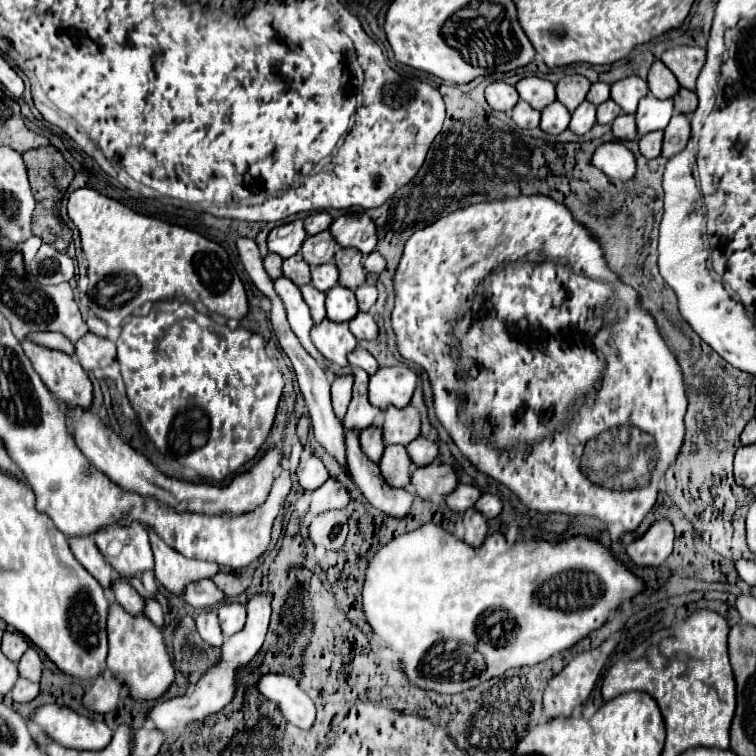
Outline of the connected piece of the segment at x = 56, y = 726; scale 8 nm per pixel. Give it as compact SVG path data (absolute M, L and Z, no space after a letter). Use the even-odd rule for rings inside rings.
M58 703L36 707L30 713L30 721L40 725L50 741L68 749L98 751L112 739L112 729L106 723L88 719Z

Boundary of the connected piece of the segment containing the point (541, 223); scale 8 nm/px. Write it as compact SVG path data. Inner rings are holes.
M536 193L536 195L522 195L522 197L510 197L510 199L504 197L504 199L494 199L494 201L488 201L488 203L468 205L466 209L458 209L458 211L452 211L452 213L440 217L438 221L426 225L424 229L414 231L410 235L410 239L406 241L404 253L402 253L400 263L398 263L398 269L394 273L394 293L396 293L396 303L394 303L394 309L392 309L392 329L394 329L394 335L396 335L398 353L404 359L416 363L418 367L422 367L428 373L438 421L450 433L452 441L458 445L462 455L472 465L476 465L478 471L482 471L488 477L496 479L498 483L510 487L514 491L514 495L520 499L520 503L524 503L530 511L538 511L538 513L564 513L564 515L570 515L570 517L584 515L584 517L596 517L604 525L620 523L620 525L624 525L624 531L636 531L638 529L638 525L644 521L644 517L656 505L660 479L666 475L668 467L678 459L678 453L680 453L680 449L684 445L684 437L686 437L684 415L686 415L686 409L688 409L686 385L684 385L684 377L682 377L682 367L678 365L678 359L674 357L674 353L662 341L662 335L658 333L654 317L650 313L646 313L646 309L642 309L642 303L638 301L638 293L634 293L634 289L630 289L630 285L622 283L620 277L610 270L610 265L605 261L604 249L602 249L600 241L588 231L588 227L584 227L582 223L578 223L572 217L572 213L570 213L570 209L566 205L554 201L548 195ZM520 259L522 259L522 265L502 265L496 273L492 273L500 263L504 263L504 261L520 261ZM484 277L488 277L488 281L484 283L484 289L480 291L482 297L480 297L480 293L474 293L474 291L478 289L478 283ZM472 293L474 293L474 297L470 297L470 301L466 301L466 309L460 311L462 301L468 295L472 295ZM468 425L474 431L482 429L482 437L486 437L486 441L490 441L492 445L498 445L498 449L488 447L482 439L478 439L474 435L474 431ZM614 425L636 425L636 427L640 427L642 431L650 433L656 439L658 463L656 463L656 469L652 471L652 479L650 479L648 487L632 489L632 491L602 489L600 485L594 485L592 481L586 481L586 475L578 469L578 461L582 457L582 449L584 449L586 441L590 437L596 437L598 433L614 427Z

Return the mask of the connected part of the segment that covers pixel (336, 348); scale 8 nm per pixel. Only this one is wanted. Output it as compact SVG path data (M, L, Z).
M324 317L320 323L312 327L312 343L330 363L346 367L346 355L354 351L356 337L350 333L348 323L334 323L328 321L328 317Z

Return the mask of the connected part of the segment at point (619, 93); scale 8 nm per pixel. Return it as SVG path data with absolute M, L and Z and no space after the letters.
M626 77L618 83L612 85L610 89L610 99L614 103L618 103L622 107L624 113L636 113L636 107L638 107L638 101L642 97L646 97L650 91L648 91L648 83L640 77Z

